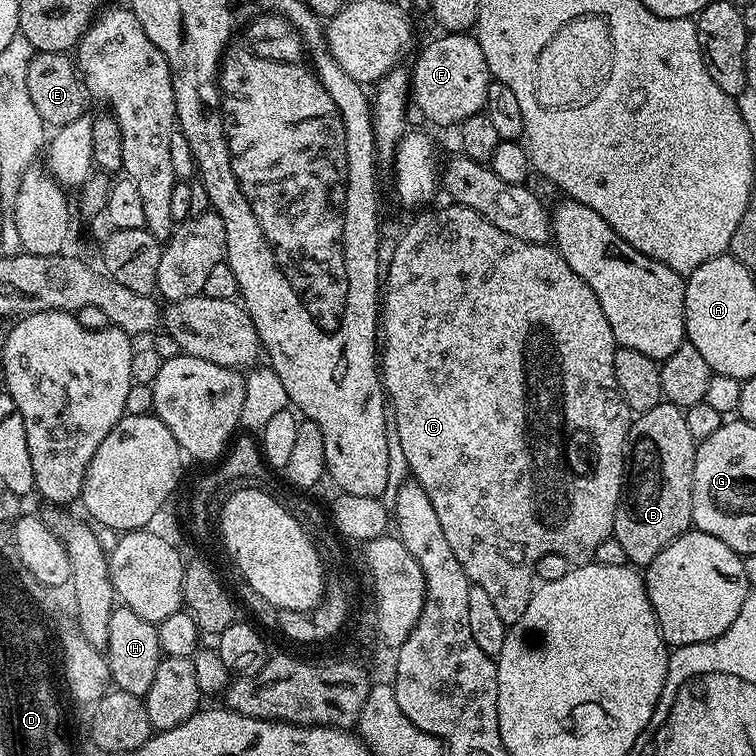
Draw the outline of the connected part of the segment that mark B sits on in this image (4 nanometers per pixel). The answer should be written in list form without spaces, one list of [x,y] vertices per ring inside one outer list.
[[[662,402],[635,417],[632,427],[628,430],[626,483],[620,494],[612,527],[614,539],[621,544],[622,550],[626,550],[629,565],[648,565],[667,544],[674,542],[683,532],[693,527],[692,483],[697,443],[686,427],[683,408]]]

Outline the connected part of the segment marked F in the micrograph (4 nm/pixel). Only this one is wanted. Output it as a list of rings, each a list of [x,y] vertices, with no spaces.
[[[440,34],[420,52],[410,72],[410,96],[432,124],[459,126],[466,118],[481,115],[488,102],[490,77],[482,46],[472,34]]]

